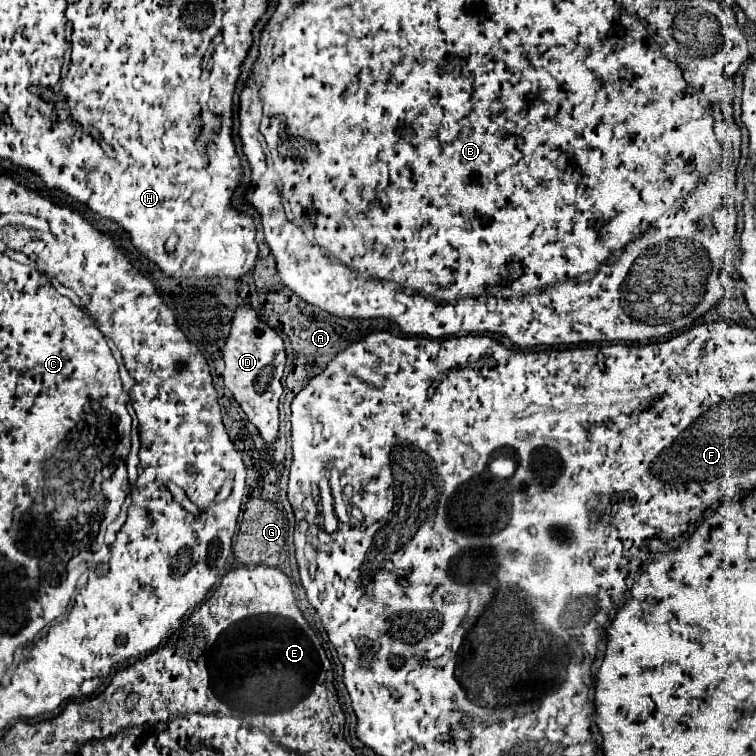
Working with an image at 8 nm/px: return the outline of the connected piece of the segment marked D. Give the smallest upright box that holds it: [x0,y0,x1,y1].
[224,305,286,445]

